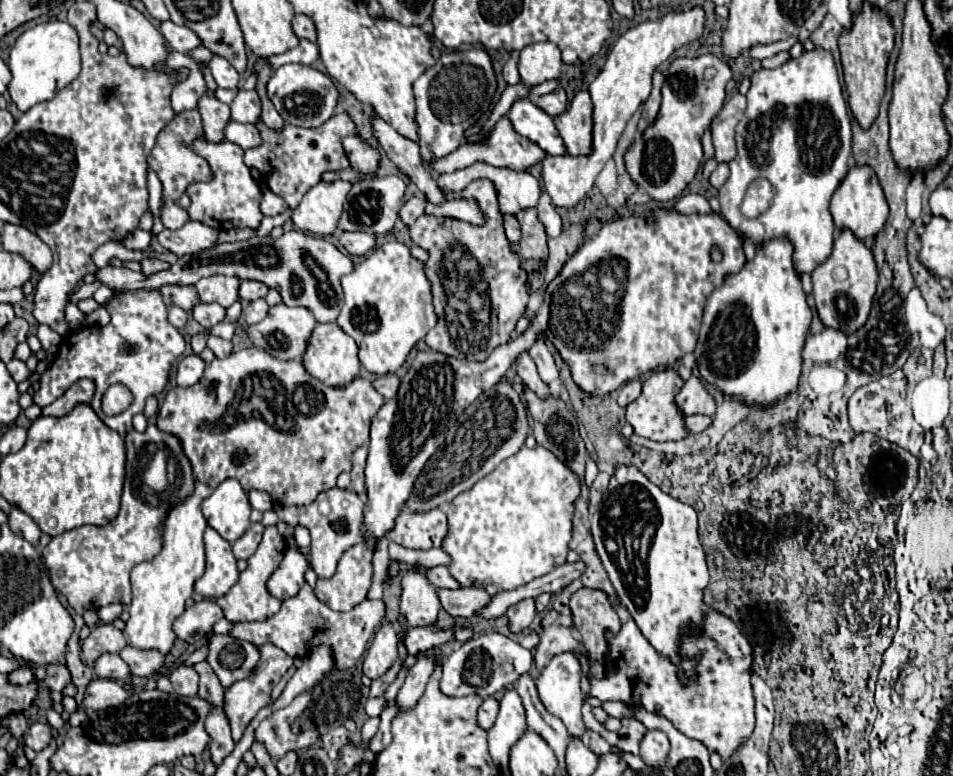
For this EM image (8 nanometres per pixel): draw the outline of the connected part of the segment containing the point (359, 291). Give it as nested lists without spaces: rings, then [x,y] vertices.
[[[387,242],[375,248],[351,274],[343,276],[341,286],[345,304],[337,324],[357,342],[361,366],[373,374],[387,374],[401,368],[411,348],[437,322],[423,262],[415,260],[401,242]]]

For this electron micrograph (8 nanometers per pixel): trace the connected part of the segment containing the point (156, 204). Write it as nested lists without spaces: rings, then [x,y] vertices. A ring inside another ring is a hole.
[[[149,172],[149,212],[153,214],[155,208],[161,208],[161,182],[153,172]]]

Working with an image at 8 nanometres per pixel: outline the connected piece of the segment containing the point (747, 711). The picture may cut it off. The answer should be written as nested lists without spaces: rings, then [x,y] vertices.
[[[705,606],[703,610],[703,624],[699,624],[701,634],[699,636],[687,636],[687,640],[679,642],[679,656],[687,656],[691,658],[699,658],[697,666],[695,666],[695,682],[691,686],[685,686],[681,682],[681,672],[679,666],[671,664],[671,660],[667,660],[667,656],[659,654],[649,640],[641,634],[641,630],[637,628],[637,624],[629,618],[627,622],[621,624],[619,632],[607,632],[607,662],[611,662],[611,672],[607,674],[605,680],[593,680],[591,682],[591,694],[599,700],[619,700],[625,702],[627,706],[643,706],[647,712],[655,712],[665,716],[679,732],[683,732],[689,738],[697,738],[701,740],[711,752],[717,752],[721,756],[721,760],[731,758],[747,740],[747,736],[751,736],[753,726],[755,726],[755,696],[753,696],[753,688],[751,688],[751,664],[753,664],[753,648],[747,640],[747,636],[743,636],[743,632],[737,628],[737,624],[723,616],[721,612],[715,612],[713,608]]]

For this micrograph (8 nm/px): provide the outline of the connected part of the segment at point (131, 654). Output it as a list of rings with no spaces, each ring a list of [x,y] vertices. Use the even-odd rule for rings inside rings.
[[[125,646],[119,656],[123,658],[123,662],[131,668],[133,676],[153,676],[159,666],[163,664],[163,654],[155,652],[155,650],[137,650],[133,646]]]

